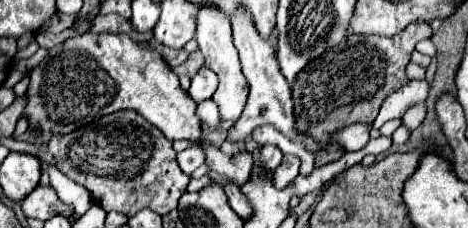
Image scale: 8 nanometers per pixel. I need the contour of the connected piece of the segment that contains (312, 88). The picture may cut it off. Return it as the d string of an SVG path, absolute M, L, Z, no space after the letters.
M415 22L391 38L351 34L343 42L327 48L325 54L311 60L297 74L291 84L295 130L321 144L321 150L315 154L315 168L335 162L345 154L341 146L331 142L331 134L357 122L371 124L377 118L383 100L409 82L405 66L409 64L417 38L425 40L431 36L433 30L427 22Z

